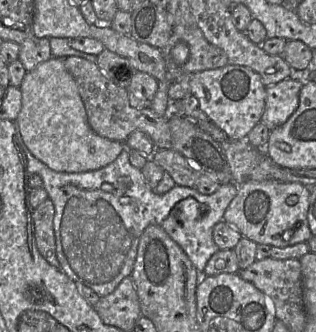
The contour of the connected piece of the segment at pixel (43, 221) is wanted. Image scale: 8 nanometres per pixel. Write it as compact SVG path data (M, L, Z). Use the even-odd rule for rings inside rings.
M47 198L32 211L32 220L38 251L49 264L60 268L56 256L56 242L53 226L54 214L54 204L50 198Z

